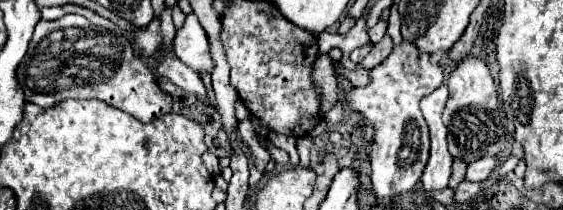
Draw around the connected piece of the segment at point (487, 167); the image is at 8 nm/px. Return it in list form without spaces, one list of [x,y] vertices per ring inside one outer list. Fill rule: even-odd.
[[[483,157],[483,159],[475,161],[475,163],[469,163],[469,165],[467,165],[465,179],[471,181],[471,183],[481,183],[481,181],[485,181],[485,179],[489,177],[491,169],[495,167],[495,163],[497,163],[495,157]]]

